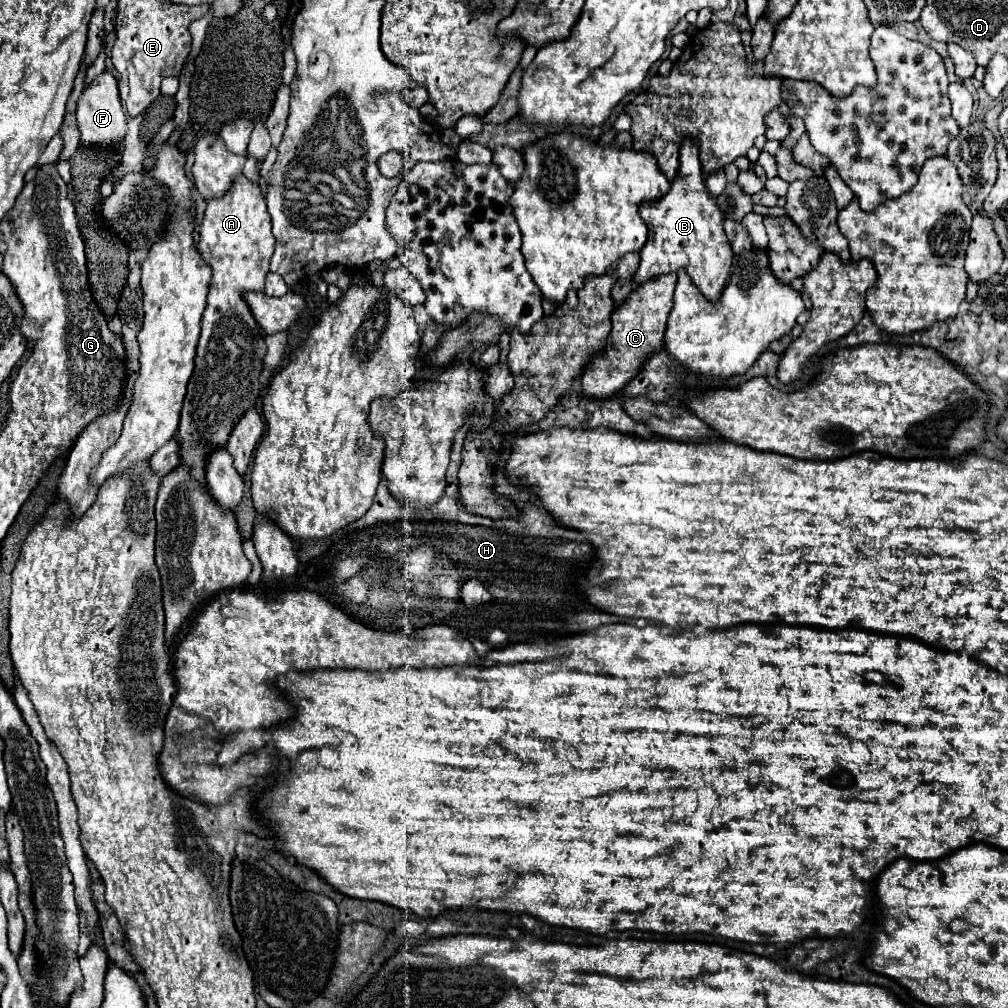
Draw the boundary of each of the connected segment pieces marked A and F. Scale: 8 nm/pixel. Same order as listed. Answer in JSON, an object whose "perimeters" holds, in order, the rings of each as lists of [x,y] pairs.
{"perimeters":[[[[239,175],[223,197],[207,199],[197,249],[211,265],[213,279],[201,323],[195,371],[187,385],[177,431],[181,463],[189,465],[191,475],[203,485],[205,457],[209,451],[213,447],[223,447],[245,409],[257,405],[261,399],[263,387],[259,383],[259,375],[263,369],[265,341],[261,327],[241,297],[245,291],[263,291],[273,247],[275,237],[271,233],[271,217],[257,181],[249,181],[245,175]]],[[[103,71],[101,75],[97,75],[89,83],[89,87],[85,87],[85,91],[81,93],[81,97],[77,101],[75,117],[77,117],[77,127],[81,131],[81,141],[83,143],[101,145],[101,147],[123,145],[125,131],[127,131],[127,117],[125,117],[125,111],[121,107],[117,79],[109,71]]]]}

